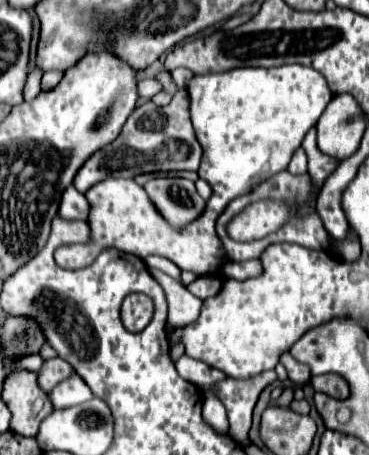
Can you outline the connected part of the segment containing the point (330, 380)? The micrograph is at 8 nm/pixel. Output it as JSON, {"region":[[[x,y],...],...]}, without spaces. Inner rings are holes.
{"region":[[[322,374],[322,376],[314,376],[312,378],[312,386],[314,390],[318,392],[324,392],[332,398],[340,398],[340,400],[346,400],[350,396],[350,388],[348,388],[348,382],[340,376],[340,374]]]}

